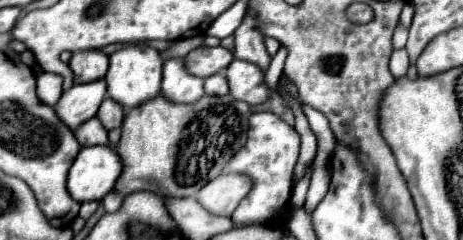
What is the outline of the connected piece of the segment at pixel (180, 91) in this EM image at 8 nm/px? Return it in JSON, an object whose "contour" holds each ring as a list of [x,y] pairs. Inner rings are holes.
{"contour":[[[171,57],[163,65],[161,91],[173,103],[195,103],[203,95],[203,79],[189,75],[181,59]]]}

